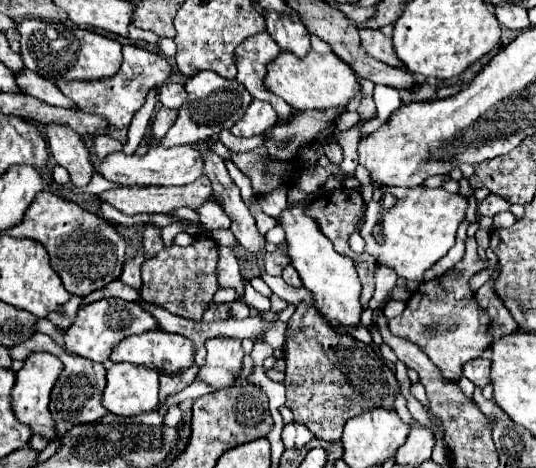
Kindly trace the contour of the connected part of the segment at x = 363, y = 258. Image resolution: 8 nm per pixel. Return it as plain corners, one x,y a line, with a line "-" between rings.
342,188
342,190
334,190
334,192
322,192
322,194
316,198
316,202
308,208
308,214
318,222
320,230
332,240
334,250
336,250
338,254
350,256
350,258
354,260
354,266
356,266
356,270
358,270
358,274
360,274
360,278
362,278
362,288
364,288
364,290
362,290
362,306
366,306
368,300
370,300
372,294
374,294
374,290
372,290
372,288
374,288
374,284
372,284
372,274
366,272
366,270
370,270
372,266
376,266
376,262
374,262
372,258
368,258
368,254
356,254
356,252
352,252
352,250
350,250
350,244
348,244
350,234
356,230
360,212
362,212
362,196
360,196
360,192
356,192
354,188

